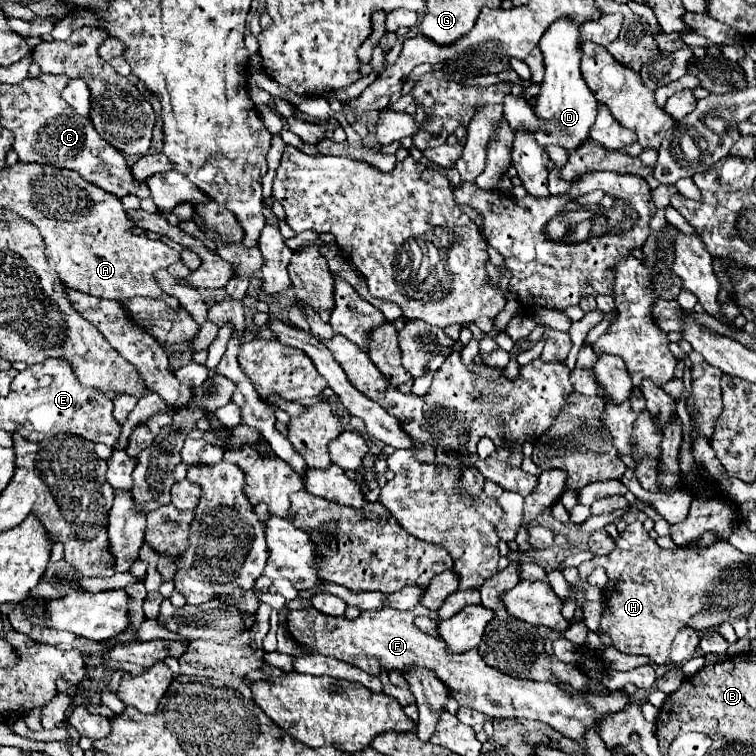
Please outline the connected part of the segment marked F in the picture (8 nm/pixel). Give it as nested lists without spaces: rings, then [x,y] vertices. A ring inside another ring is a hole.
[[[416,605],[408,611],[362,611],[360,617],[352,621],[346,617],[310,613],[312,609],[302,611],[302,615],[298,617],[292,617],[290,613],[286,625],[288,633],[292,637],[298,637],[298,645],[310,647],[314,655],[318,653],[326,657],[336,657],[374,677],[378,677],[382,669],[388,673],[398,671],[400,675],[406,675],[412,669],[430,669],[448,687],[450,695],[458,701],[460,707],[468,707],[496,719],[524,717],[532,721],[542,721],[574,741],[584,741],[588,729],[594,729],[598,733],[598,721],[604,715],[618,713],[628,703],[628,695],[622,691],[614,691],[606,697],[598,697],[592,693],[572,695],[552,683],[532,683],[528,679],[512,679],[510,675],[500,675],[500,671],[492,671],[484,663],[476,649],[460,655],[448,655],[438,637],[430,637],[414,625],[414,617],[418,615],[439,616],[438,611],[428,611],[422,605]]]

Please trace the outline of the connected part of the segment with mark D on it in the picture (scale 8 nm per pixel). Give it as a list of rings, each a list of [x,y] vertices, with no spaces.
[[[566,19],[552,23],[540,39],[540,51],[544,55],[546,73],[540,83],[540,93],[534,97],[532,109],[544,125],[534,131],[534,137],[542,147],[558,145],[564,149],[576,149],[590,137],[588,131],[598,113],[598,103],[580,75],[580,37],[576,23],[566,23]]]

